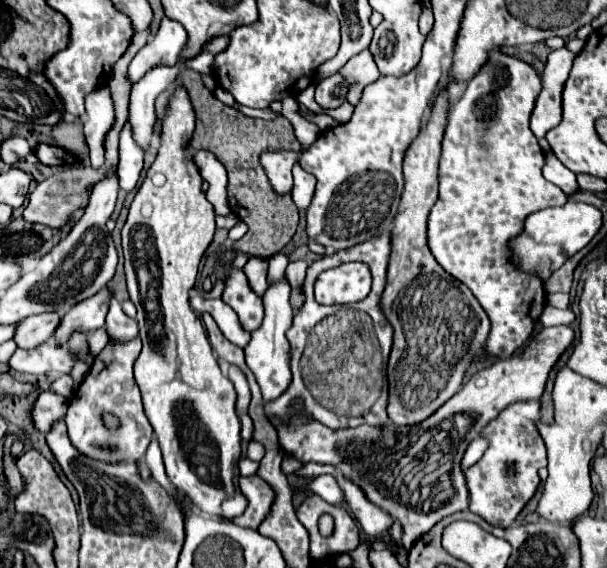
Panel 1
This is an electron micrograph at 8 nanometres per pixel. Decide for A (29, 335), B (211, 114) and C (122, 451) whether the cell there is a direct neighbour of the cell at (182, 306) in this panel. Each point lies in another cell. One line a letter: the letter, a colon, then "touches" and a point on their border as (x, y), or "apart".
A: apart
B: touches (193, 129)
C: touches (139, 388)

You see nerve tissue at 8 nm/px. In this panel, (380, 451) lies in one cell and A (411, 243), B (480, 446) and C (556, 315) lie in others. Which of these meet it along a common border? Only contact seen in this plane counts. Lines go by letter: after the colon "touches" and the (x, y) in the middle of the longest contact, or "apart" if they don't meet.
A: touches (423, 419)
B: touches (464, 452)
C: touches (556, 325)

